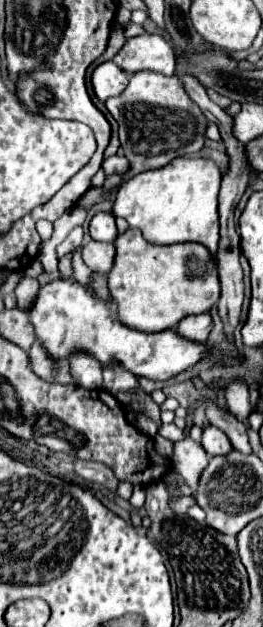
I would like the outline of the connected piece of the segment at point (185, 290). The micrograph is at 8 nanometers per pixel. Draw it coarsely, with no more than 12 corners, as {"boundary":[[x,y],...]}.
{"boundary":[[117,237],[109,295],[121,323],[175,327],[219,301],[201,243]]}

